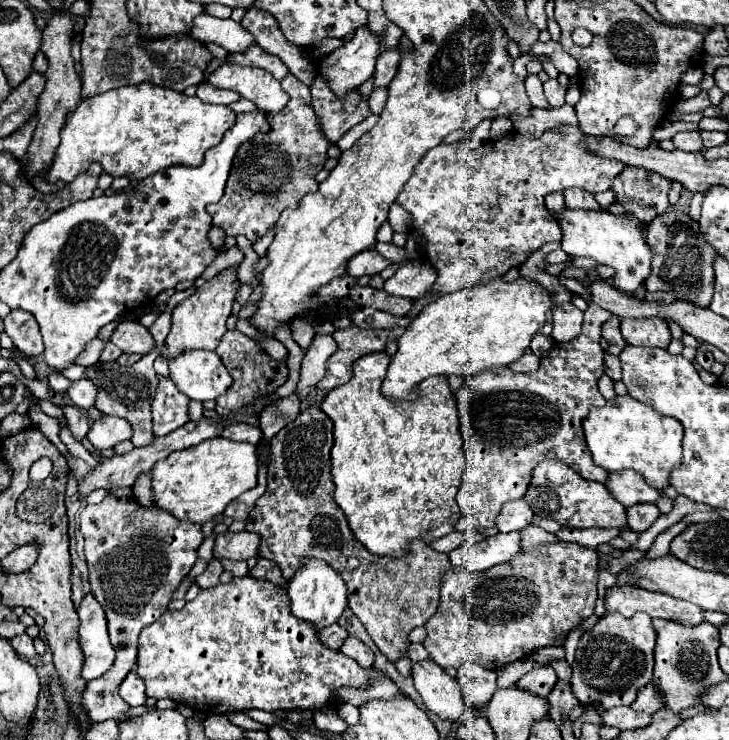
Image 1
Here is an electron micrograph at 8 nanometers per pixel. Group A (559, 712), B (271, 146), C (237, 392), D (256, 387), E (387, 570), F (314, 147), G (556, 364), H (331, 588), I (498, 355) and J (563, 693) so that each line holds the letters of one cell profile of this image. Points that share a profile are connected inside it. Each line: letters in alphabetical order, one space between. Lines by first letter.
A J
B F
C D
E
G
H
I

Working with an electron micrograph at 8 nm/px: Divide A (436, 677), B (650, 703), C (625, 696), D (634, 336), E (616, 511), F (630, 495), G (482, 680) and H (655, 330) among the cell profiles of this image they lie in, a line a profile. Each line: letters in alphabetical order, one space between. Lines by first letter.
A
B
C
D H
E
F
G

